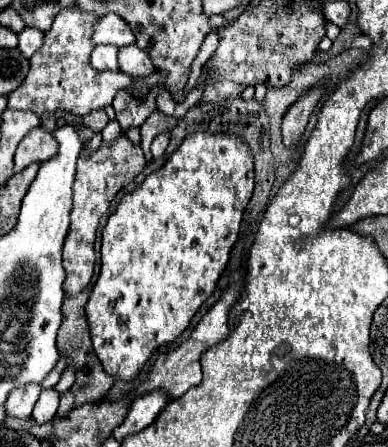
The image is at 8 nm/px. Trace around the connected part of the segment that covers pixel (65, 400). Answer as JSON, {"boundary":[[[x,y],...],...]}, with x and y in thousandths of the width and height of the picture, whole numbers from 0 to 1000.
{"boundary":[[[170,875],[170,879],[155,884],[155,915],[149,915],[149,924],[155,928],[175,928],[186,915],[191,915],[191,879]]]}

